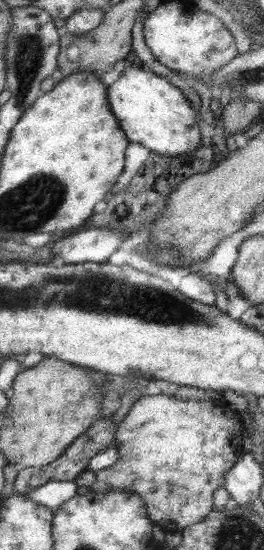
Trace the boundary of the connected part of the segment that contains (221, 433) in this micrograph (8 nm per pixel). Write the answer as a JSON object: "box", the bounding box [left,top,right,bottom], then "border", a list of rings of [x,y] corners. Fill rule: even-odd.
{"box":[89,394,248,532],"border":[[[163,394],[141,396],[134,401],[133,407],[130,408],[126,417],[118,426],[115,447],[119,450],[120,460],[115,465],[96,472],[96,479],[89,488],[97,493],[117,491],[119,489],[134,491],[146,503],[150,518],[155,519],[155,523],[163,527],[165,532],[179,532],[190,525],[201,523],[215,509],[213,507],[215,505],[215,491],[226,485],[227,474],[230,473],[233,466],[238,462],[242,452],[248,448],[247,429],[245,428],[243,418],[243,414],[234,413],[229,406],[217,401],[184,400]]]}

